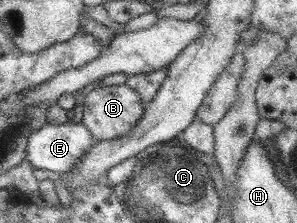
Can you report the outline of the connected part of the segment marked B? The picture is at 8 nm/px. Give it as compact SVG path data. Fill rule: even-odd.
M126 83L120 85L98 86L87 93L84 99L82 125L91 132L95 141L109 141L127 135L145 114L141 95Z

